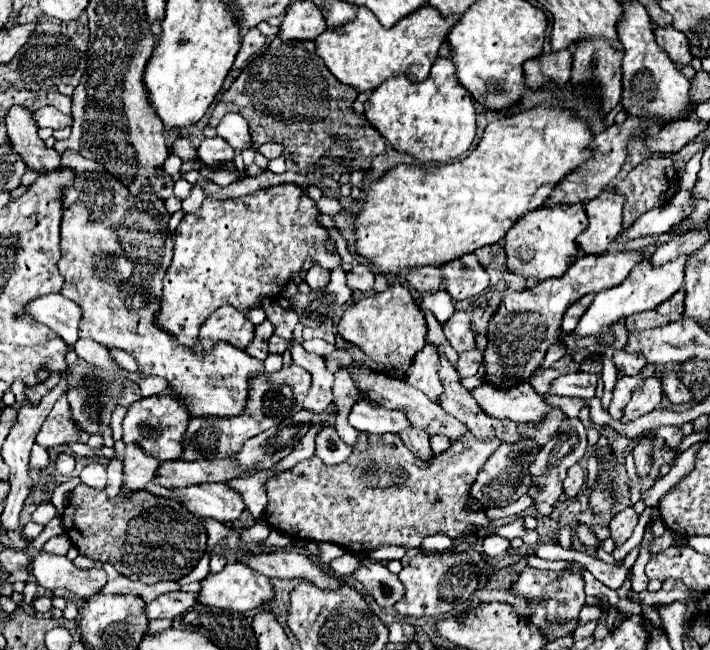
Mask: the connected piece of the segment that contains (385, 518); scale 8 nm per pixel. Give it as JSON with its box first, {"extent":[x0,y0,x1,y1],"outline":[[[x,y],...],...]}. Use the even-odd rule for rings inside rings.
{"extent":[265,432,501,552],"outline":[[[361,432],[357,436],[357,442],[353,446],[351,456],[335,466],[325,466],[317,456],[303,460],[295,464],[289,470],[283,470],[275,476],[271,476],[265,482],[267,492],[267,508],[265,508],[265,522],[299,540],[327,540],[335,542],[339,546],[345,546],[349,552],[359,550],[373,550],[379,546],[407,546],[417,548],[421,546],[423,538],[433,534],[445,534],[451,540],[463,536],[471,526],[489,526],[491,520],[485,512],[469,514],[465,512],[467,504],[467,490],[477,478],[477,472],[483,468],[485,460],[501,446],[499,438],[479,440],[471,432],[463,436],[463,440],[451,442],[451,448],[435,460],[429,462],[415,458],[405,444],[399,440],[397,434],[385,434],[385,436],[369,436],[367,432]],[[381,470],[395,470],[395,484],[381,488]]]}

